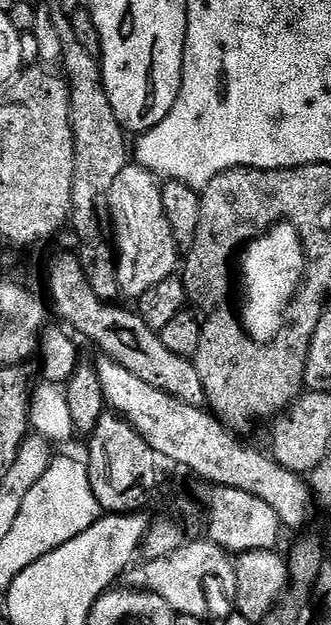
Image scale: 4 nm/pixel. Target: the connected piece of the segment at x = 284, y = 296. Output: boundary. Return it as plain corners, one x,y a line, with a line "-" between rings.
270,231
249,242
240,254
241,281
245,284
245,306
240,306
239,317
245,332
255,340
268,343
277,336
285,319
285,310
303,284
305,275
305,248
295,231

